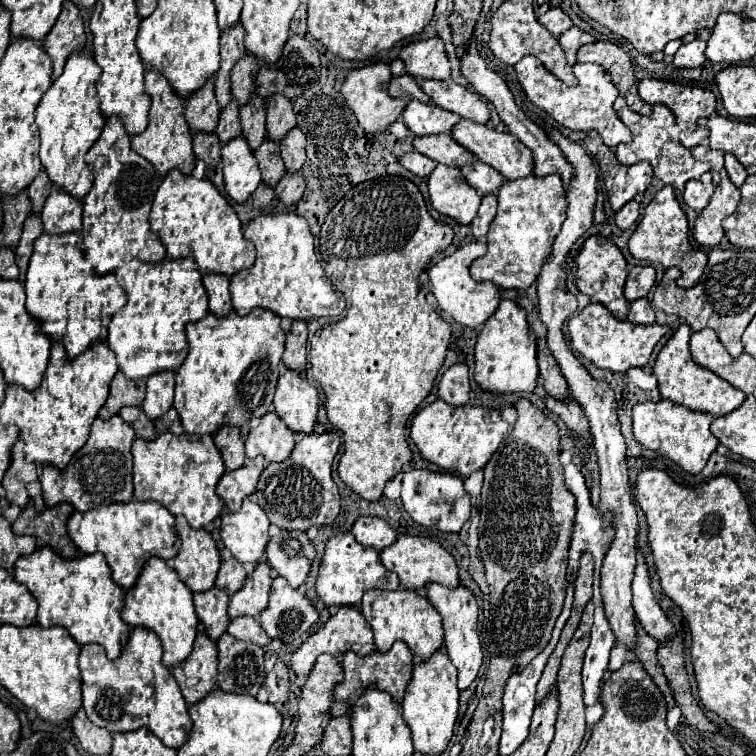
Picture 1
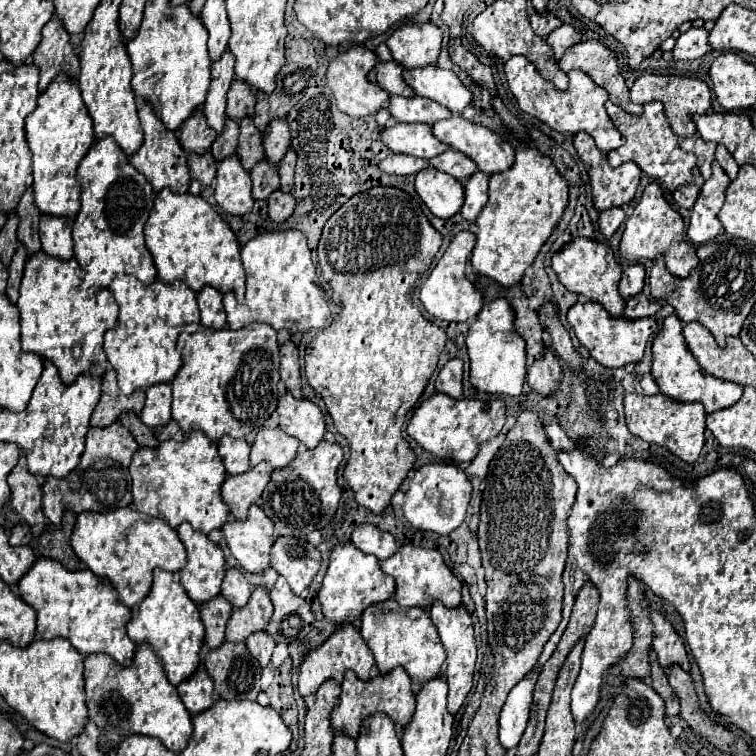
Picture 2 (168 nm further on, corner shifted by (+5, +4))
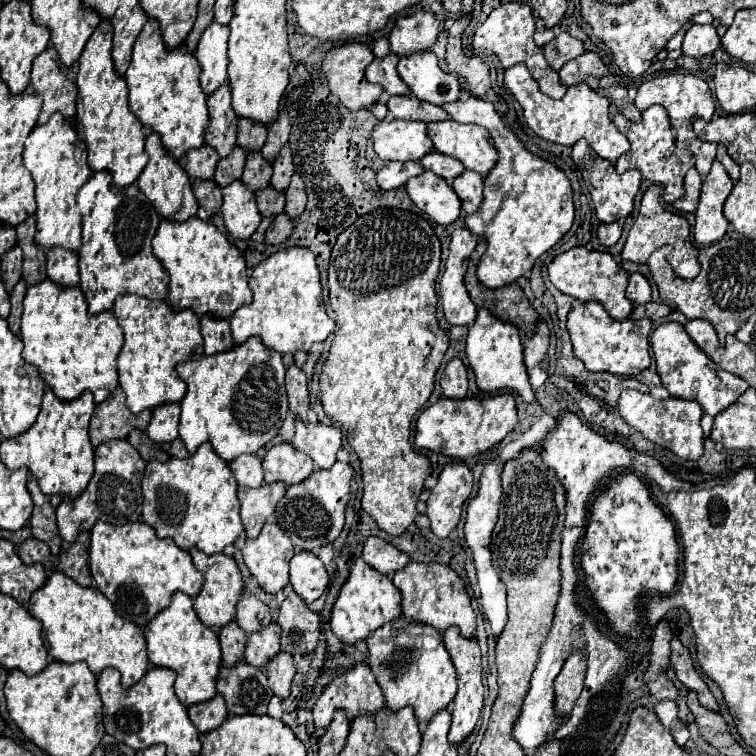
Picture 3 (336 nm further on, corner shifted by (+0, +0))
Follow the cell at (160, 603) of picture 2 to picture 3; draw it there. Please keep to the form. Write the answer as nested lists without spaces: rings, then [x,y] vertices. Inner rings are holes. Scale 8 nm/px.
[[[175,592],[175,598],[171,604],[157,614],[145,628],[145,640],[147,640],[147,654],[153,666],[169,668],[177,672],[175,680],[175,694],[185,706],[201,704],[211,700],[217,690],[215,690],[215,680],[221,668],[221,648],[219,648],[219,638],[217,632],[209,626],[205,626],[199,616],[193,610],[193,600],[183,594]]]

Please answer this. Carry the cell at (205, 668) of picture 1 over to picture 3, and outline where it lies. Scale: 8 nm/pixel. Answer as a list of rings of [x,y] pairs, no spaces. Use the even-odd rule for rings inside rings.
[[[215,696],[203,704],[195,704],[189,708],[189,718],[199,732],[211,732],[219,728],[227,720],[227,708],[223,696]]]

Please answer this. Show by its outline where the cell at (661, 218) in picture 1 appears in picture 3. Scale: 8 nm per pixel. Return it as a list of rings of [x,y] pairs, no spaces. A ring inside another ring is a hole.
[[[649,186],[647,192],[643,194],[643,198],[641,198],[639,214],[633,222],[633,228],[629,230],[629,236],[627,236],[627,242],[625,242],[621,256],[623,256],[623,260],[643,264],[653,254],[653,250],[657,250],[661,246],[671,246],[671,252],[667,254],[667,262],[673,266],[673,270],[679,278],[695,278],[699,274],[699,270],[701,270],[701,266],[697,262],[699,248],[691,242],[689,222],[683,216],[667,210],[661,204],[661,188],[659,186]]]

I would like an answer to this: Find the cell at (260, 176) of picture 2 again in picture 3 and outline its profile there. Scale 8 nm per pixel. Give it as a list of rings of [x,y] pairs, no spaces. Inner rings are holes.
[[[271,186],[255,192],[255,196],[257,196],[257,206],[259,206],[261,216],[277,216],[285,208],[285,194],[277,192]]]

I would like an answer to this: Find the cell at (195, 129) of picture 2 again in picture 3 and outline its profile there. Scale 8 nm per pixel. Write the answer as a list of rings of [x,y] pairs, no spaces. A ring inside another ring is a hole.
[[[201,146],[197,150],[187,152],[187,164],[185,164],[185,172],[191,178],[199,178],[199,180],[211,180],[213,172],[215,172],[215,164],[219,162],[219,154],[215,154],[213,148]]]

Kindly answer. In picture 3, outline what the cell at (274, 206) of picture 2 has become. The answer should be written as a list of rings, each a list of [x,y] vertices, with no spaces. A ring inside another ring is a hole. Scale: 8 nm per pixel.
[[[277,214],[273,224],[265,232],[265,244],[283,244],[291,232],[293,232],[293,220],[287,218],[287,214]]]

